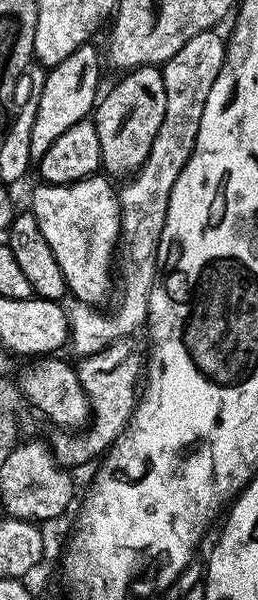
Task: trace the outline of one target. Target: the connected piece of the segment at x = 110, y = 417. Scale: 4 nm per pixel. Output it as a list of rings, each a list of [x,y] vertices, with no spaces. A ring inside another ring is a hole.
[[[127,355],[124,359],[117,360],[108,371],[99,371],[98,361],[98,358],[87,357],[77,367],[79,381],[90,400],[89,426],[74,433],[59,433],[53,442],[55,462],[66,469],[79,467],[82,463],[89,462],[94,455],[99,457],[110,451],[111,444],[122,434],[135,409],[137,384],[141,379],[141,359],[139,363],[137,356]]]

